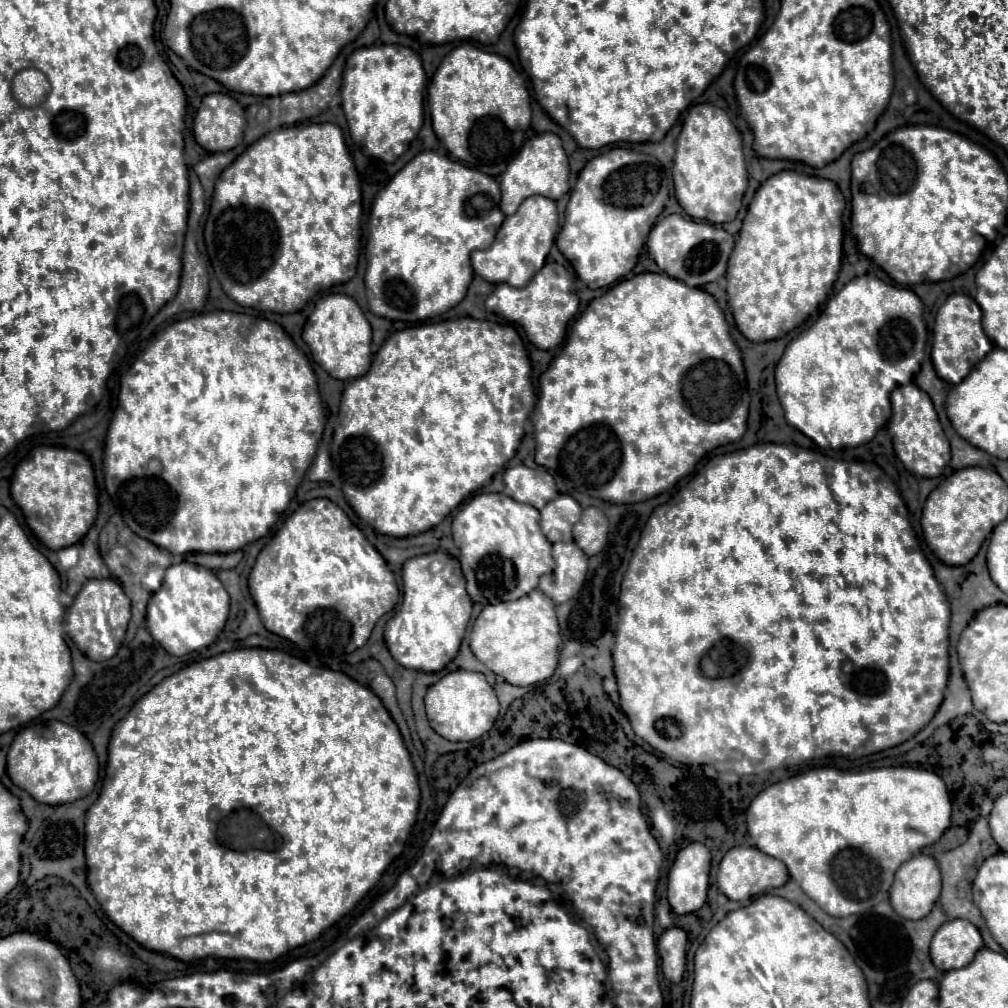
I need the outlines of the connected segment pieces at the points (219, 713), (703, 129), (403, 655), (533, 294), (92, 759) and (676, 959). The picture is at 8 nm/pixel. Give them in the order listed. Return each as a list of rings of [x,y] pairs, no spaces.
[[[254,647],[221,652],[221,654],[213,656],[213,658],[199,660],[199,662],[195,662],[191,666],[185,666],[179,672],[167,676],[153,690],[149,690],[145,696],[141,696],[135,702],[135,706],[129,710],[129,714],[115,724],[113,734],[111,734],[111,740],[109,740],[109,746],[107,746],[107,752],[109,752],[109,760],[107,760],[105,774],[109,774],[109,776],[105,776],[103,790],[101,790],[97,802],[87,810],[87,820],[85,820],[87,884],[89,884],[91,892],[95,894],[97,902],[101,904],[101,910],[125,934],[129,934],[133,940],[137,940],[147,950],[161,952],[161,954],[169,954],[169,956],[173,956],[177,960],[183,960],[183,962],[189,962],[193,958],[207,958],[207,956],[247,958],[247,960],[253,960],[253,962],[273,962],[279,956],[291,952],[293,948],[303,946],[303,944],[319,938],[319,934],[323,930],[327,930],[329,926],[333,926],[335,922],[339,922],[347,912],[351,912],[355,908],[355,904],[379,882],[381,874],[391,864],[394,856],[398,856],[404,851],[405,844],[407,844],[411,833],[411,828],[413,828],[415,818],[417,818],[417,808],[419,808],[419,784],[417,784],[417,774],[413,770],[411,756],[409,756],[409,752],[407,752],[407,748],[403,744],[403,738],[399,734],[397,724],[389,716],[389,712],[383,706],[381,698],[373,690],[369,690],[369,688],[361,686],[359,682],[355,682],[349,676],[345,676],[343,672],[335,672],[335,670],[331,670],[328,667],[311,665],[304,660],[295,658],[295,656],[289,656],[289,654],[281,652],[281,650],[265,650],[265,648]]]
[[[713,104],[693,106],[677,138],[677,152],[673,160],[675,196],[683,210],[695,220],[709,220],[723,224],[735,220],[743,194],[747,190],[747,168],[741,146],[741,134],[725,114]]]
[[[447,552],[413,556],[403,564],[403,602],[385,626],[385,644],[395,662],[405,668],[439,672],[459,652],[471,618],[473,602],[465,592],[459,560]]]
[[[547,262],[535,276],[533,280],[523,286],[523,288],[513,288],[509,284],[497,284],[495,290],[487,296],[485,308],[489,312],[495,312],[509,322],[519,324],[529,342],[541,350],[555,348],[563,342],[563,332],[567,322],[577,314],[579,308],[579,298],[573,286],[573,276],[557,262]]]
[[[53,720],[23,728],[7,752],[7,774],[15,786],[27,790],[37,802],[57,806],[87,796],[97,782],[97,754],[77,728]]]
[[[669,928],[661,934],[657,942],[657,950],[661,956],[661,970],[663,976],[677,984],[685,972],[685,948],[687,948],[687,934],[681,928]]]

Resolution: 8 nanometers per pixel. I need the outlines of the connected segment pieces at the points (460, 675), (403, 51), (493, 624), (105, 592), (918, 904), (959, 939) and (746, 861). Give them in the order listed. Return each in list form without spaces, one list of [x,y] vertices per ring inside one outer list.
[[[455,670],[445,674],[437,684],[433,684],[425,696],[425,708],[431,728],[453,742],[469,742],[491,730],[499,716],[499,700],[495,690],[487,684],[485,676],[469,670]]]
[[[381,44],[355,50],[347,58],[343,72],[343,112],[349,134],[373,158],[395,162],[415,138],[423,122],[425,70],[421,58],[407,46]]]
[[[533,590],[513,602],[487,604],[477,616],[471,630],[473,654],[489,670],[493,670],[513,686],[531,686],[549,678],[557,668],[559,644],[561,636],[555,616],[555,604],[541,590]]]
[[[87,580],[67,610],[65,632],[89,660],[95,660],[95,662],[107,660],[119,648],[119,644],[115,640],[115,632],[109,626],[109,612],[113,608],[115,596],[121,592],[123,590],[115,580]]]
[[[917,854],[897,872],[889,890],[893,910],[907,920],[925,918],[941,892],[941,872],[935,858]]]
[[[951,920],[951,922],[945,922],[935,932],[935,936],[931,940],[931,960],[941,972],[947,972],[947,970],[967,966],[967,962],[971,962],[971,958],[975,958],[979,948],[983,948],[983,938],[981,938],[979,930],[975,928],[975,924],[971,924],[969,920]]]
[[[747,846],[731,848],[725,854],[725,858],[721,860],[719,872],[717,872],[717,886],[729,900],[749,900],[751,896],[755,896],[763,890],[783,886],[787,880],[789,880],[789,872],[781,860],[777,860],[769,854],[763,854],[757,848],[747,848]]]

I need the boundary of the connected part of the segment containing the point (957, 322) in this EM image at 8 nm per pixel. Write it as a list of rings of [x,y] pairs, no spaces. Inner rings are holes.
[[[967,294],[949,296],[947,302],[939,308],[935,318],[935,330],[933,330],[933,346],[931,346],[931,360],[939,378],[951,384],[959,384],[969,374],[969,370],[977,362],[981,362],[985,354],[993,348],[993,342],[985,336],[981,328],[981,318],[983,312],[979,304]]]

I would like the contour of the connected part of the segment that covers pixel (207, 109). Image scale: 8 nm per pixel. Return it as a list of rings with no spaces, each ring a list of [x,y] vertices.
[[[227,94],[205,96],[193,120],[195,140],[207,152],[233,150],[243,140],[243,128],[245,110]]]

